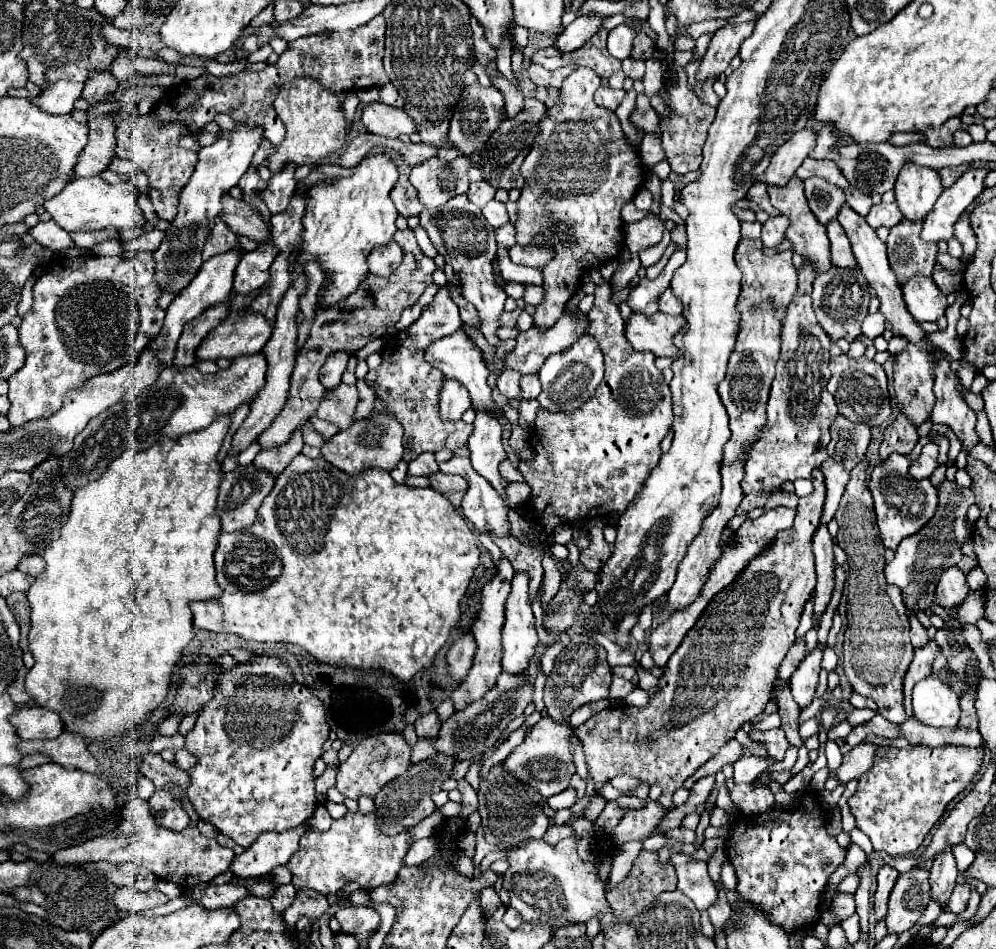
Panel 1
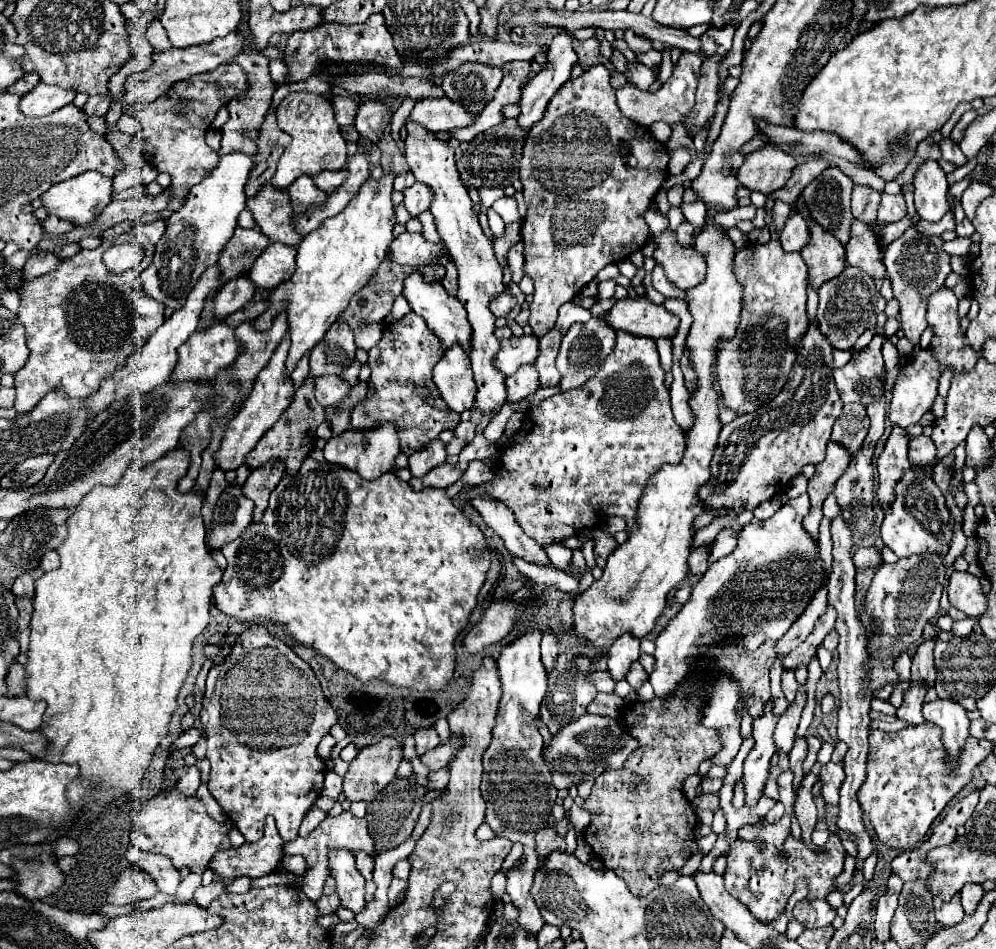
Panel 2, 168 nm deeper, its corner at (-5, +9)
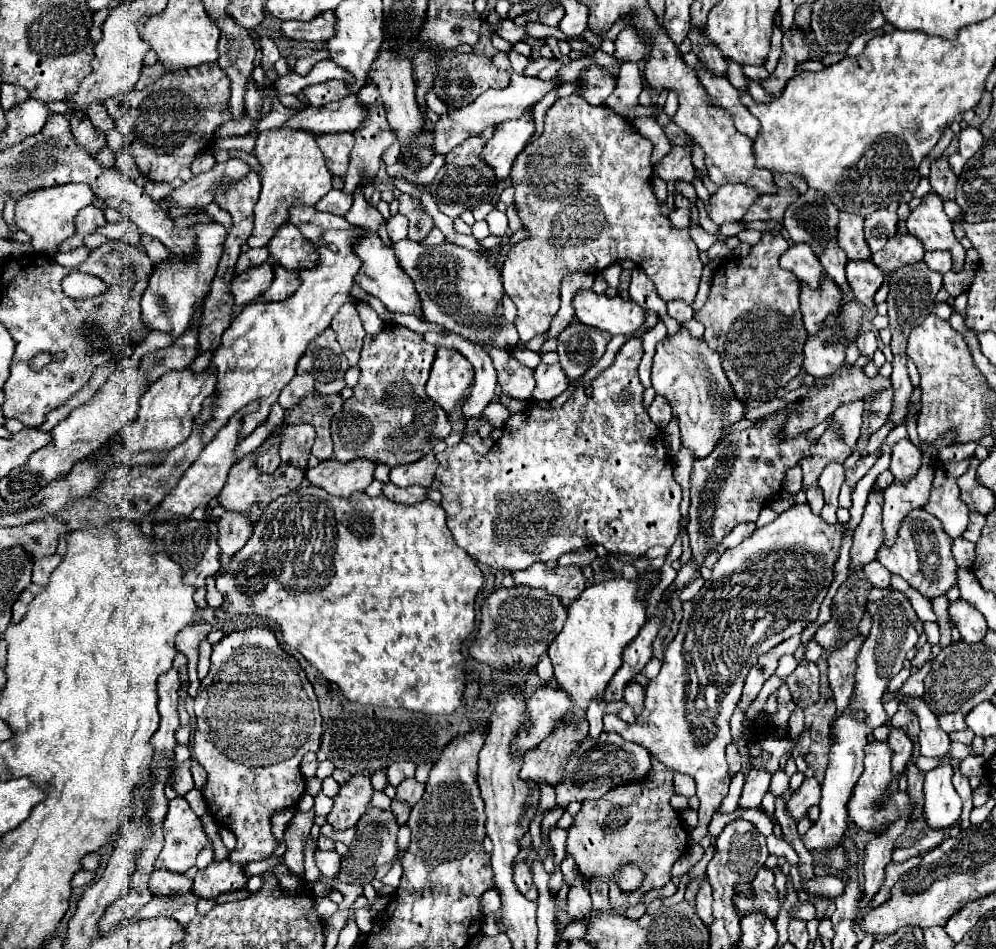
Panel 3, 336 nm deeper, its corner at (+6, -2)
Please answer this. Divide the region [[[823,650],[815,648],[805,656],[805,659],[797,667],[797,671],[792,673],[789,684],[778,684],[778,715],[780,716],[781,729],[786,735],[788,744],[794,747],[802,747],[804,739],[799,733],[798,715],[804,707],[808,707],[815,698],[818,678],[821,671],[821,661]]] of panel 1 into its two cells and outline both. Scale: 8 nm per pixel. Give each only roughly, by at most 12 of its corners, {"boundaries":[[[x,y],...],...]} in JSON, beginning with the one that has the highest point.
{"boundaries":[[[823,650],[805,656],[790,677],[799,710],[815,698]],[[778,684],[778,715],[788,744],[802,747],[801,710],[789,691]]]}

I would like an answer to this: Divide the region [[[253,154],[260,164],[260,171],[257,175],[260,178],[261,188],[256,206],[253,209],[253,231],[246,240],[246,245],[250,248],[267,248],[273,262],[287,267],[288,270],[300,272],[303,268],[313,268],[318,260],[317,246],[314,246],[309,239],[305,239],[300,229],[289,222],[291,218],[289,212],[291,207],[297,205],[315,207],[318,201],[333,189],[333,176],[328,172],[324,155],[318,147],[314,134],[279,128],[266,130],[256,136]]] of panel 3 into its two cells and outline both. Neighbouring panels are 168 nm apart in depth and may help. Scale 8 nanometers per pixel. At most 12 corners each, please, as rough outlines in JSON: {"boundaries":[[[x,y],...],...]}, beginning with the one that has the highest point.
{"boundaries":[[[314,134],[256,136],[261,188],[250,248],[267,248],[290,208],[333,189]],[[290,222],[267,249],[273,262],[300,272],[317,264],[317,246]]]}

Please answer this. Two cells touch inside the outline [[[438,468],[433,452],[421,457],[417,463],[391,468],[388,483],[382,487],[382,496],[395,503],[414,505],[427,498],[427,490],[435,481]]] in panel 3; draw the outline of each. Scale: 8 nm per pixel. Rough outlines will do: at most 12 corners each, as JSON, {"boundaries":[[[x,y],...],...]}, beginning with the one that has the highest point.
{"boundaries":[[[428,452],[417,463],[391,468],[389,481],[428,490],[438,463]],[[388,480],[381,495],[395,503],[414,505],[427,498],[419,486],[398,487]]]}

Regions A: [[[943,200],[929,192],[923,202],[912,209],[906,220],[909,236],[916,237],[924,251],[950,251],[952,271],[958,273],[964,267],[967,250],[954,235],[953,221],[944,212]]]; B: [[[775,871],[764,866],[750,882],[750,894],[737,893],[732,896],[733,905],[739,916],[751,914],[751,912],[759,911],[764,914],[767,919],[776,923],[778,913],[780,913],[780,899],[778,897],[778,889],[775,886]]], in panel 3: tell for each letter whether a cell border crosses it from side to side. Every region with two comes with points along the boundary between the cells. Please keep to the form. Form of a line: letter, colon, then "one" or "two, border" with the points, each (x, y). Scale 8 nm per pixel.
A: one
B: one

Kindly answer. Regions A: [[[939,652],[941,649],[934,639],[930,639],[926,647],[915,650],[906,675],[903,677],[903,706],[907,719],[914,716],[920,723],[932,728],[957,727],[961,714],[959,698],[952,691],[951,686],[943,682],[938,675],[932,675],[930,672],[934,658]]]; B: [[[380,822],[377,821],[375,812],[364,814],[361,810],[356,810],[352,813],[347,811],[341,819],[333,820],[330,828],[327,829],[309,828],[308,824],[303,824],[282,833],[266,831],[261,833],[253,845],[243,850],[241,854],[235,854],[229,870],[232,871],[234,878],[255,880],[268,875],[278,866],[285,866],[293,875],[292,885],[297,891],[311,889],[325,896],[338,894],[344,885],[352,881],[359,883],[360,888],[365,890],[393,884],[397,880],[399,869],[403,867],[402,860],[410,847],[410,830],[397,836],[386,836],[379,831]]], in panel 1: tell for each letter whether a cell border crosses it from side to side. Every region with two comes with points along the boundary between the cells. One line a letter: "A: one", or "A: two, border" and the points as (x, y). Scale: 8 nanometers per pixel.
A: two, border (931, 674), (922, 678), (912, 688), (911, 704), (913, 715)
B: two, border (308, 827), (299, 838), (298, 848), (284, 865)

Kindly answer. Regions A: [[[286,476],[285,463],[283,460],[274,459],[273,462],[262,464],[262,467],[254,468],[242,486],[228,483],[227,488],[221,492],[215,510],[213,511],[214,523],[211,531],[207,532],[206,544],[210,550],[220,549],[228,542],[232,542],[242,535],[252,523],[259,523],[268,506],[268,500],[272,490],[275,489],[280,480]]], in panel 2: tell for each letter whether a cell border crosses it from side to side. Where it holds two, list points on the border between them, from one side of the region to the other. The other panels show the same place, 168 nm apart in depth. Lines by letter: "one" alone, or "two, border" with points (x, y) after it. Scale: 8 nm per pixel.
A: two, border (242, 486), (242, 493), (254, 504), (251, 517), (253, 522)

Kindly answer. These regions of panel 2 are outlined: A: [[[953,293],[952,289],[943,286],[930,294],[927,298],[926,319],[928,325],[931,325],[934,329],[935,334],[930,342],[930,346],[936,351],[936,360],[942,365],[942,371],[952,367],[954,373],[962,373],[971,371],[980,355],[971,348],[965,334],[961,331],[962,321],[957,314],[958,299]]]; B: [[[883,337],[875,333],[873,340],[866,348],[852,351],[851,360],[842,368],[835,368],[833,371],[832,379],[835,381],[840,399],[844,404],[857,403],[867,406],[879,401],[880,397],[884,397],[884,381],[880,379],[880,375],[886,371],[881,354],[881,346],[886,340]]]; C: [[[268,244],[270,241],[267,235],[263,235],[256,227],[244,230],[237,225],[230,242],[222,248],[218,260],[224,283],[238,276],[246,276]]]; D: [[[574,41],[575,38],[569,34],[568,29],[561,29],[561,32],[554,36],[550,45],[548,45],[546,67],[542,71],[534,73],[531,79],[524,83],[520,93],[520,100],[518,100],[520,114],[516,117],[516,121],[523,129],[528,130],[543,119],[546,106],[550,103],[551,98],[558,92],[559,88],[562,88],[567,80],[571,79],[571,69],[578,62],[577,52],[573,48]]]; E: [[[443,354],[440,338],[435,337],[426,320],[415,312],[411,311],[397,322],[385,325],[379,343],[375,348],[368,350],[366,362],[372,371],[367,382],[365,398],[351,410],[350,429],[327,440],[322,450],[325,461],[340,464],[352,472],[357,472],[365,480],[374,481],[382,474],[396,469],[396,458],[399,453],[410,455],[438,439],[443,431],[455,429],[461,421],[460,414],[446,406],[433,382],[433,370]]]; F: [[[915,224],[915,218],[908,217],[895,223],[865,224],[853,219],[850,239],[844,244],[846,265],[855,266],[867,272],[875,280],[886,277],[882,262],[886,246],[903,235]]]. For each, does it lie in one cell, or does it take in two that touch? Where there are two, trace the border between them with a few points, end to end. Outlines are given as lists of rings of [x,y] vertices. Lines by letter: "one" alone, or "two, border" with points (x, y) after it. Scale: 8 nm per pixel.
A: one
B: one
C: one
D: one
E: two, border (350, 429), (365, 430), (381, 422), (393, 422), (399, 436), (401, 452)
F: two, border (870, 225), (871, 231), (877, 239), (881, 255)

